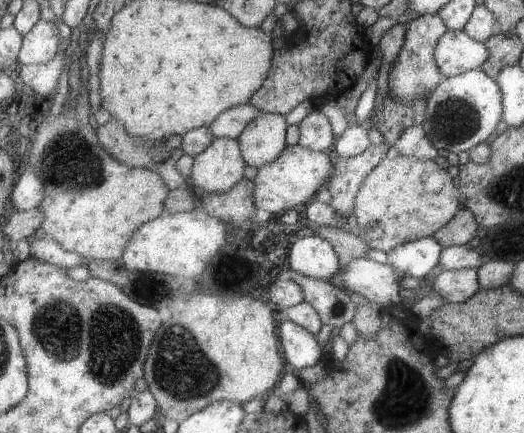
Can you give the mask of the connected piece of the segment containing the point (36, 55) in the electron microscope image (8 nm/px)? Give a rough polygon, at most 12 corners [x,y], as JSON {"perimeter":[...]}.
{"perimeter":[[40,20],[25,36],[22,65],[48,64],[61,40],[56,22]]}

